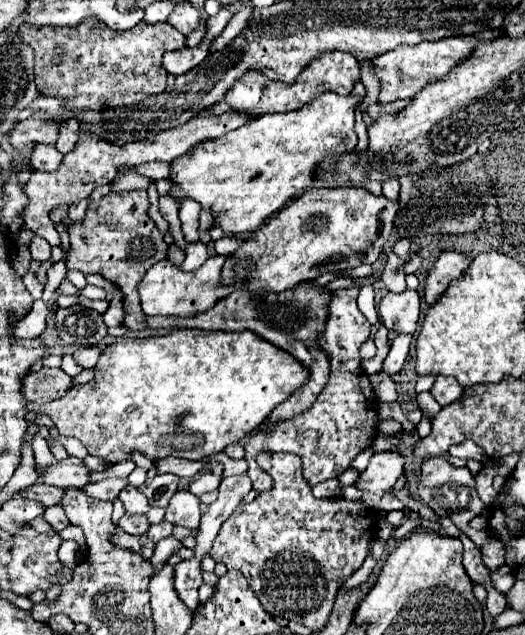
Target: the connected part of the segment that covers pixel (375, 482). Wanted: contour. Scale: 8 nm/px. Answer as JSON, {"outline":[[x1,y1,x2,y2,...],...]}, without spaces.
{"outline":[[376,452,368,468,358,478,358,488,362,490,390,490,398,478,404,474,404,456,400,452]]}

